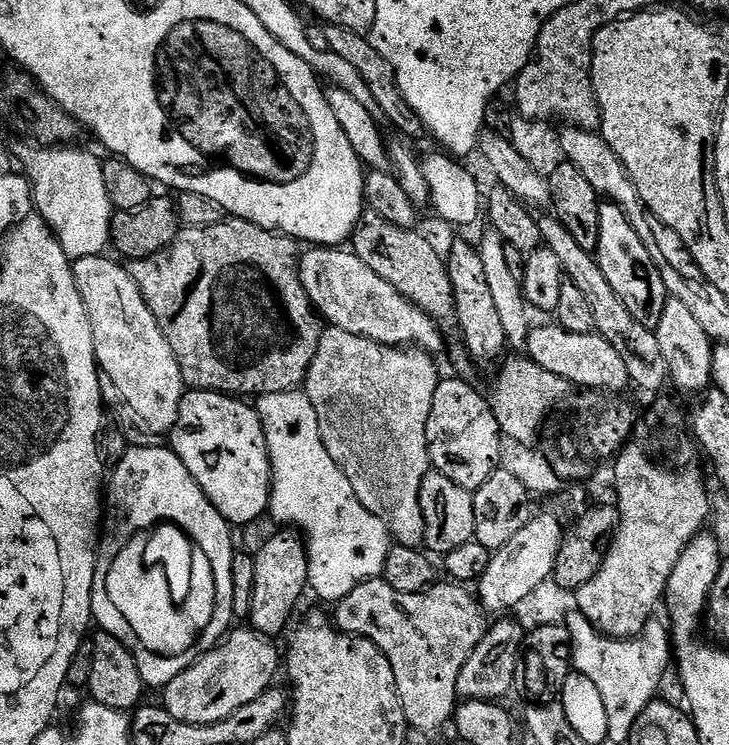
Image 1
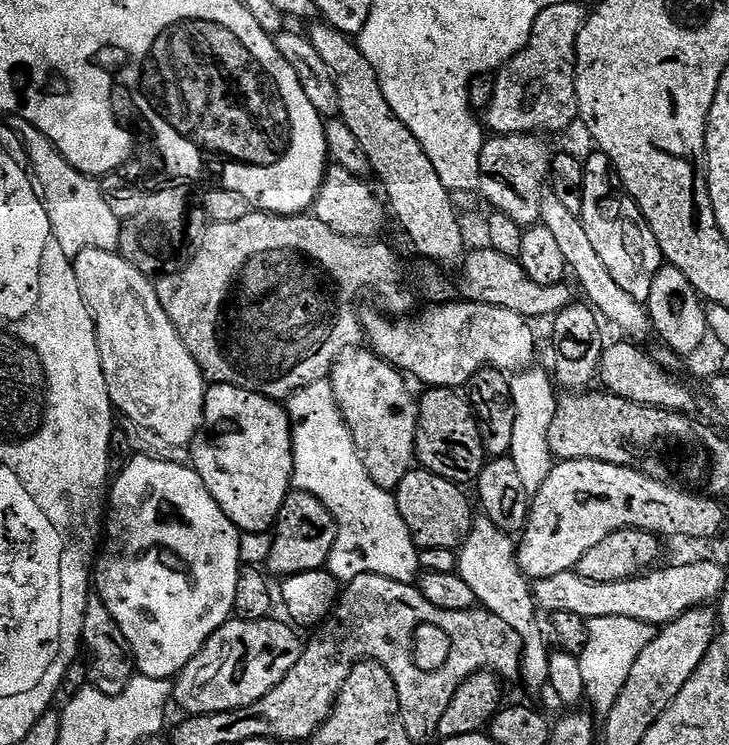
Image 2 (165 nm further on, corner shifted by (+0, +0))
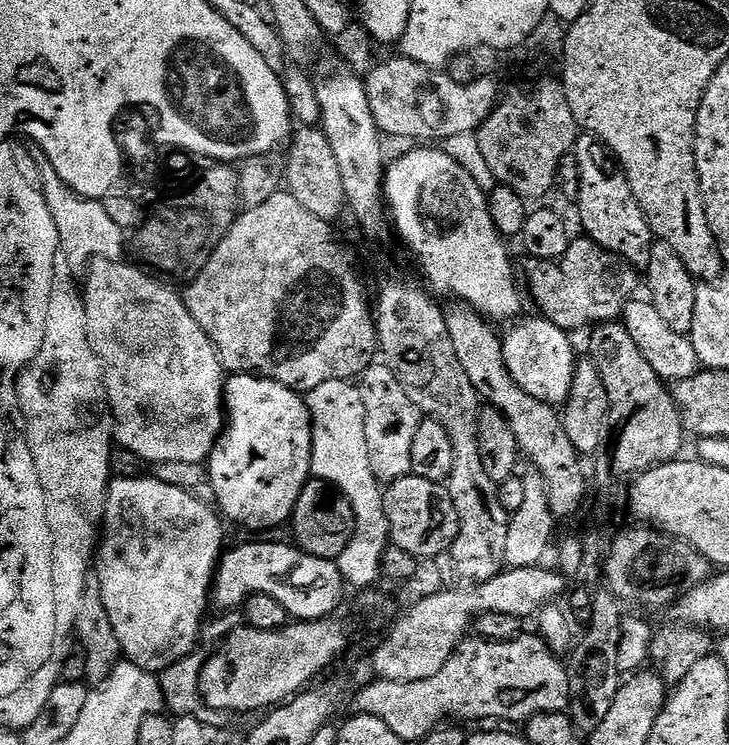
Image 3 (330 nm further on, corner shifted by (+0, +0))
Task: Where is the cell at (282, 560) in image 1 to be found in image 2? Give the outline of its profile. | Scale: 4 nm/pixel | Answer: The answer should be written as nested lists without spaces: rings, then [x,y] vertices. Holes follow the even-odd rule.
[[[292,490],[278,514],[271,536],[272,549],[268,552],[267,571],[273,577],[287,578],[303,572],[318,572],[327,565],[334,550],[336,523],[330,510],[326,510],[326,506],[322,506],[314,494]]]

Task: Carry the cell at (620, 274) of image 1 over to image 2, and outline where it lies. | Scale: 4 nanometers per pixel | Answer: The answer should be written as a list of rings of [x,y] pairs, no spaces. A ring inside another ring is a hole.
[[[599,150],[593,153],[589,160],[583,161],[584,201],[580,203],[580,221],[598,258],[602,258],[606,270],[610,270],[610,278],[614,278],[614,282],[618,282],[618,286],[622,286],[622,290],[626,290],[630,298],[647,305],[650,282],[665,263],[662,250],[658,246],[658,238],[654,238],[634,198],[624,189],[624,183],[620,181],[610,158]]]

